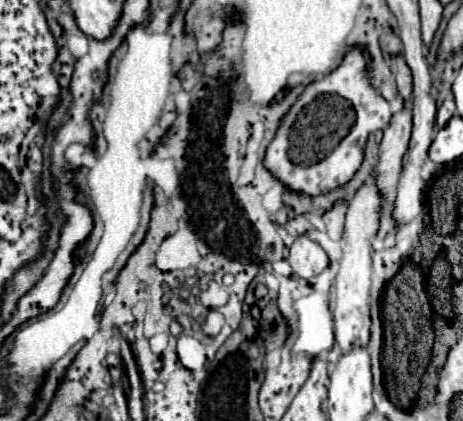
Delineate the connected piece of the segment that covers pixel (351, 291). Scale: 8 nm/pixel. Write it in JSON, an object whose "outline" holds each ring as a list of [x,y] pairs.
{"outline":[[[375,177],[363,183],[353,199],[349,201],[345,231],[343,231],[343,247],[339,257],[339,271],[335,277],[335,339],[343,353],[347,353],[353,345],[365,345],[369,341],[369,289],[371,289],[371,245],[379,231],[379,217],[383,215],[383,193],[375,183]]]}

